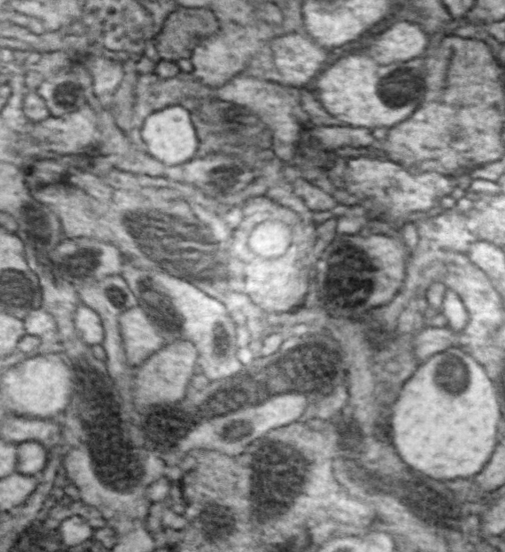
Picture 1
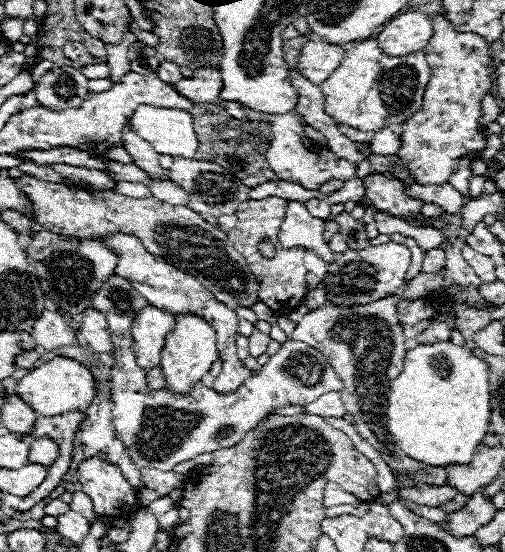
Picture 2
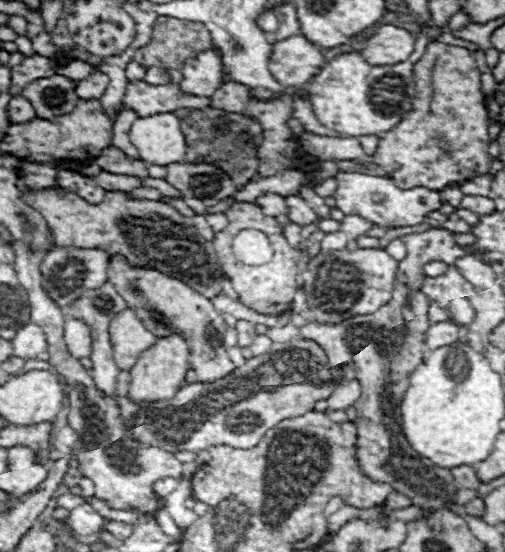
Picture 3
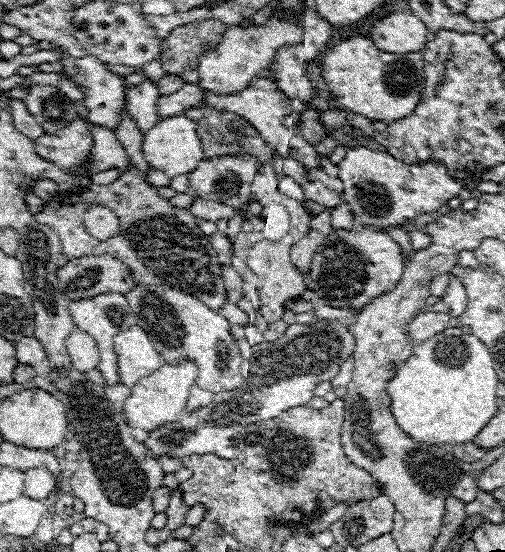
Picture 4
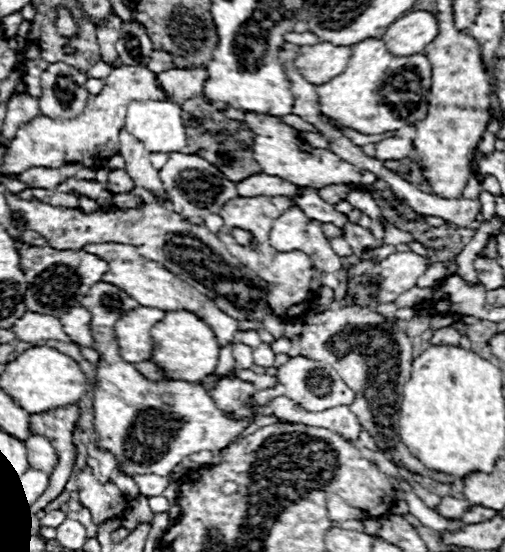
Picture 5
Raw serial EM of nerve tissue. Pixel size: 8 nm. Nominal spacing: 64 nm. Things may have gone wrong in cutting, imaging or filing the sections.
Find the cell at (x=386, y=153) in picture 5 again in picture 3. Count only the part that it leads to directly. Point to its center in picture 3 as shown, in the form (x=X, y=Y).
(x=369, y=143)

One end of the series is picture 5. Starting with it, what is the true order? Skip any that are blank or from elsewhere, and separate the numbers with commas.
5, 2, 3, 1, 4

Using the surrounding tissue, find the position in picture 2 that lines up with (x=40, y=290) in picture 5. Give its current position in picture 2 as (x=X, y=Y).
(x=50, y=285)

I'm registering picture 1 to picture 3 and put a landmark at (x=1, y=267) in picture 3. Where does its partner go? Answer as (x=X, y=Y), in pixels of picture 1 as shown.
(x=10, y=255)

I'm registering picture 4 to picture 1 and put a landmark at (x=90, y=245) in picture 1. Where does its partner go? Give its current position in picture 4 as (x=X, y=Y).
(x=90, y=266)

